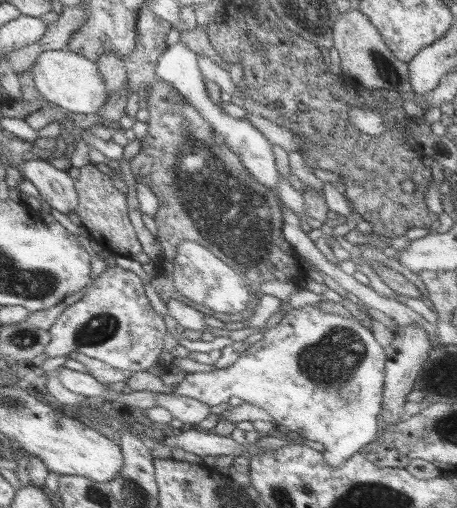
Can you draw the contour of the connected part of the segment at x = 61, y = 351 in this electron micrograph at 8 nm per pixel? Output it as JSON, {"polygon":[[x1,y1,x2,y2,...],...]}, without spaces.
{"polygon":[[114,264,106,266,106,271,98,274,89,286,86,294,74,304,66,306,54,325,47,331,51,335,49,344,43,349,48,358,64,357,70,353,82,353,94,360,103,362,113,369,129,372,147,371,159,365,158,358,164,351,164,338,167,334,163,317,158,314,146,297,143,281,134,272]]}

